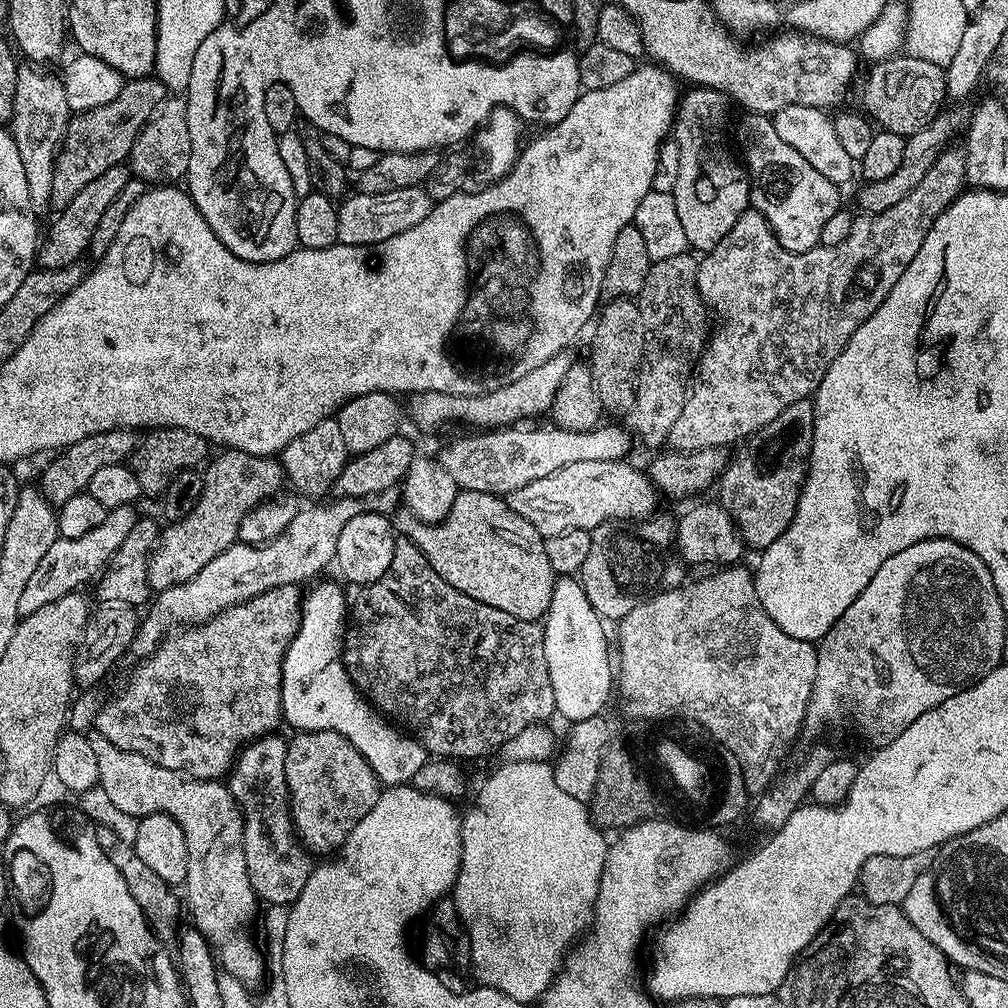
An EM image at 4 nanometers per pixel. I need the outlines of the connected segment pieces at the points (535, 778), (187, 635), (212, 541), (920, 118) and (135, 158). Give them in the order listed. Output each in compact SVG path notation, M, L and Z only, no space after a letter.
M535 760L513 764L504 762L501 765L501 768L481 786L472 809L468 813L466 811L463 813L460 822L460 837L462 838L460 869L456 875L456 883L452 885L450 898L456 903L460 923L464 925L464 931L468 933L468 939L471 941L470 969L472 968L473 974L480 979L477 981L483 987L498 990L528 1006L531 1005L531 1000L539 1001L543 997L545 990L551 986L556 975L563 968L570 949L591 929L592 917L596 911L596 899L600 893L600 879L604 873L604 860L608 857L610 844L607 839L604 841L604 836L600 833L603 831L594 823L585 801L570 798L570 794L566 794L566 790L561 790L558 782L554 782L554 770L551 763Z
M295 584L275 588L211 616L205 624L185 627L165 639L152 655L137 663L140 665L133 670L128 685L113 700L99 705L94 717L95 731L114 742L118 750L142 754L142 758L150 758L150 762L166 766L166 770L183 772L195 780L227 777L244 745L281 727L282 662L300 625L300 591Z
M237 448L221 453L221 456L213 455L203 469L202 498L198 498L198 506L186 518L169 523L161 531L148 560L148 587L153 593L165 592L170 586L194 578L206 562L214 562L222 550L237 543L246 514L256 505L273 499L283 489L280 487L285 487L284 465L279 459L246 454Z
M897 54L873 63L870 68L860 88L859 107L863 115L883 131L907 138L928 127L945 107L946 72L943 67L907 54Z
M169 98L160 105L148 125L138 134L127 163L131 175L144 181L145 185L172 186L187 177L191 153L188 105L183 99Z

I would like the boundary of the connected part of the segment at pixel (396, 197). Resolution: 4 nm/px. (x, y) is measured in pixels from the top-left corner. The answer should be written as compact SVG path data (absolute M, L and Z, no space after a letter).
M422 186L406 187L383 194L362 194L359 191L351 193L337 207L339 214L337 243L366 246L381 244L422 222L429 216L433 203Z

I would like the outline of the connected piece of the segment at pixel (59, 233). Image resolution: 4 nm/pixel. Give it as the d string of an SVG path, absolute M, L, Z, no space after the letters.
M124 164L110 166L106 174L98 174L94 182L90 182L84 189L78 190L74 194L72 201L64 208L55 213L56 221L49 226L46 235L38 244L38 264L42 268L65 268L77 263L81 259L80 255L85 255L90 246L90 238L94 238L94 229L98 227L98 222L102 219L102 214L106 214L106 206L122 194L122 186L130 179L130 172Z

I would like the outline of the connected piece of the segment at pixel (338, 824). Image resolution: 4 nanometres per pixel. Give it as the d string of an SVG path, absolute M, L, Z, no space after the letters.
M297 731L286 750L286 786L292 807L292 825L309 853L335 853L346 842L350 830L378 802L382 791L379 778L362 754L342 734Z

